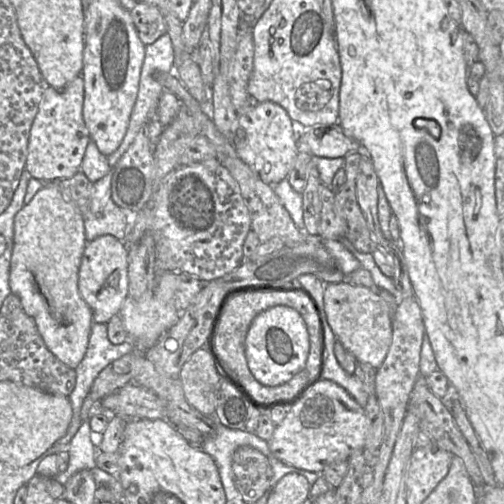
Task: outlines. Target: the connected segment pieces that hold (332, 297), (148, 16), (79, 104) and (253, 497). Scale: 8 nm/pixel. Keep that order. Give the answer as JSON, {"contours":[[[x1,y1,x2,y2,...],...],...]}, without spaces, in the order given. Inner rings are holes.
{"contours":[[[347,282,325,285,324,311,335,339,358,361,379,368,383,363,392,341,391,311,388,304,378,295,375,287,364,287]],[[137,3,130,11,138,30,140,40,147,46,167,34,166,24,161,11,148,3],[150,25,150,31,148,27]],[[81,76,69,82,64,88,49,86,42,97,37,114,30,128,25,170,35,179,48,182,71,178,80,172,88,144,89,131,83,119,84,82]],[[250,446,237,448,232,470,235,486,246,503,256,502,271,487,272,469,267,457]]]}

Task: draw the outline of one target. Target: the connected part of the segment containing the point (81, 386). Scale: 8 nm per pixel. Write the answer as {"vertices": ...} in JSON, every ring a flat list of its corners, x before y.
{"vertices":[[93,323,85,356,75,367,76,384,68,395,73,413,80,412,81,425,96,412,92,408,90,390,98,374,110,363,131,353,134,343,130,340,113,344,107,336,107,325]]}

